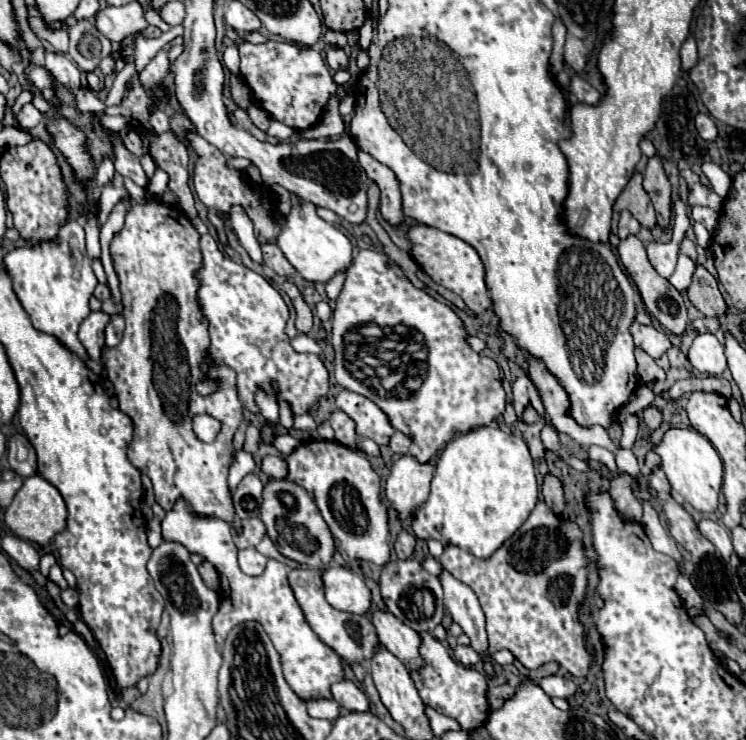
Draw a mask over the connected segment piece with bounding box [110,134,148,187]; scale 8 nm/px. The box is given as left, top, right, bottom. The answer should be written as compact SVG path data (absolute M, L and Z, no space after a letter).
M110 134L110 139L114 146L113 160L116 165L116 173L120 173L122 177L130 177L140 187L148 187L148 177L138 161L138 157L126 149L118 135Z

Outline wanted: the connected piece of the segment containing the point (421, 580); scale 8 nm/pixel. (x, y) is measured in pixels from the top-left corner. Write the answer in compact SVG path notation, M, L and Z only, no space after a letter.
M404 559L404 561L390 561L384 565L382 575L380 575L380 591L382 599L392 615L396 615L404 625L412 627L414 631L428 631L436 625L440 625L444 617L444 605L442 605L442 587L434 575L424 571L420 561L416 559Z

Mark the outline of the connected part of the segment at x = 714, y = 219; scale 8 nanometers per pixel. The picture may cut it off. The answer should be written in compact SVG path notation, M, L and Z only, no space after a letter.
M693 207L691 210L691 218L704 225L708 231L710 231L710 235L712 233L716 233L716 223L718 223L718 213L716 211L712 211L712 209L706 209L706 207Z

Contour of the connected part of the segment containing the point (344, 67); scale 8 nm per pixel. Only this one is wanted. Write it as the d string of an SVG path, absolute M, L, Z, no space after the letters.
M330 47L328 49L326 61L334 71L348 71L348 55L338 47Z

